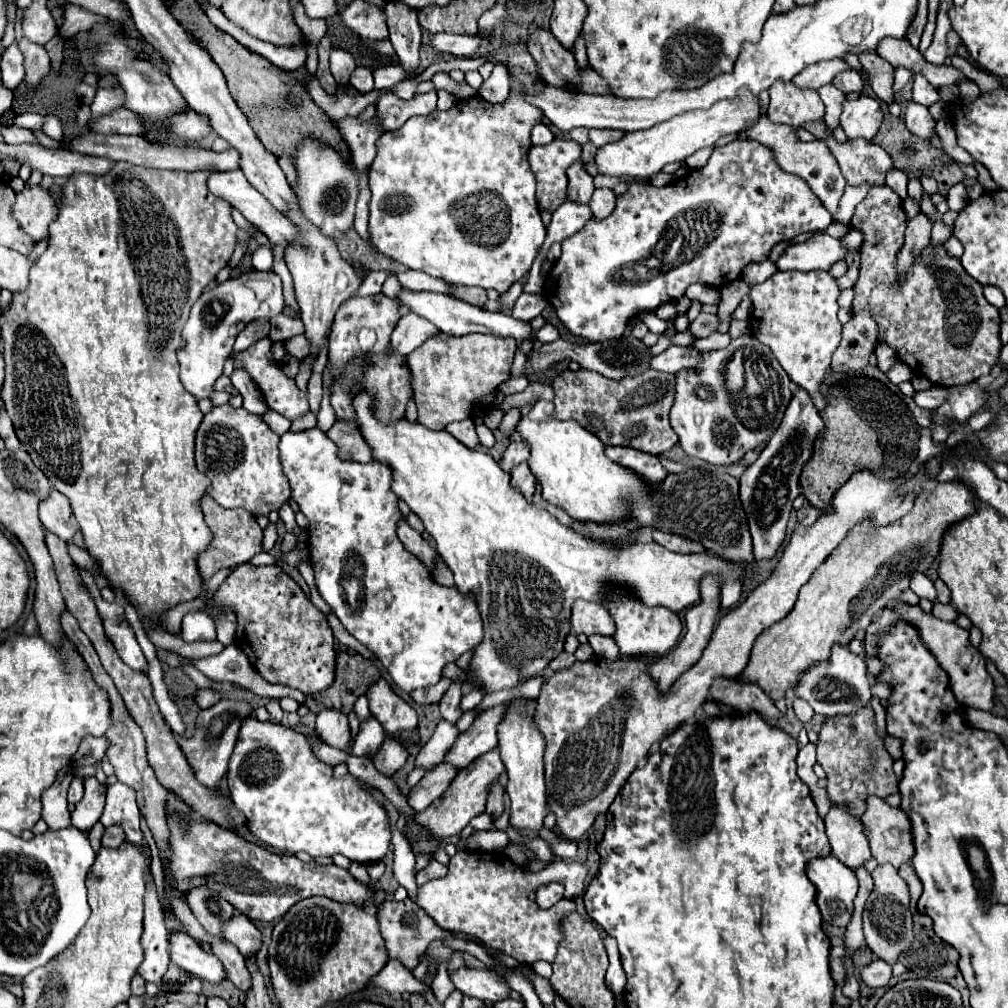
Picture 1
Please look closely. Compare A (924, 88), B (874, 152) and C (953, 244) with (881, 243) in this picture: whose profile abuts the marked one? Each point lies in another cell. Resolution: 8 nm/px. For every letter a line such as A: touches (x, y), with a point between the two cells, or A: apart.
A: apart
B: touches (877, 185)
C: touches (948, 254)

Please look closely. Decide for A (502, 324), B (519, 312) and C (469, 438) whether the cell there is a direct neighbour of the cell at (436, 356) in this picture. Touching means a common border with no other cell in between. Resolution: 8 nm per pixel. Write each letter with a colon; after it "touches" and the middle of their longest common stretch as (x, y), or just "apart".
A: touches (481, 333)
B: apart
C: touches (457, 421)

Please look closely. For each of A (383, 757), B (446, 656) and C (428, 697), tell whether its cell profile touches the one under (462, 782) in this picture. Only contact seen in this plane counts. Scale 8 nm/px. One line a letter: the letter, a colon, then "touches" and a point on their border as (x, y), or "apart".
A: apart
B: apart
C: apart

